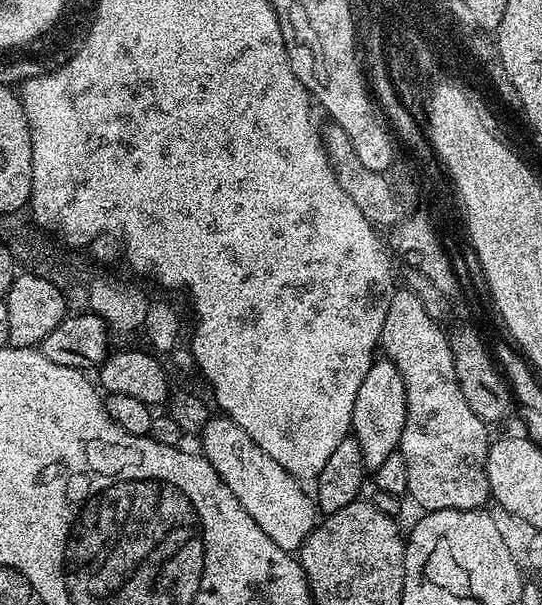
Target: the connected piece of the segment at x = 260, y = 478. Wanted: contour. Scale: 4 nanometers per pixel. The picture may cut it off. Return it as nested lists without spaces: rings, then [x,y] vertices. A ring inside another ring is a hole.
[[[224,415],[212,416],[199,434],[201,440],[200,452],[203,457],[213,465],[218,475],[226,483],[239,503],[245,509],[247,515],[253,517],[263,534],[270,537],[272,541],[283,551],[298,552],[304,540],[314,529],[319,521],[319,510],[314,498],[302,488],[304,487],[294,475],[291,475],[283,466],[278,465],[269,453],[263,449],[232,419]]]

